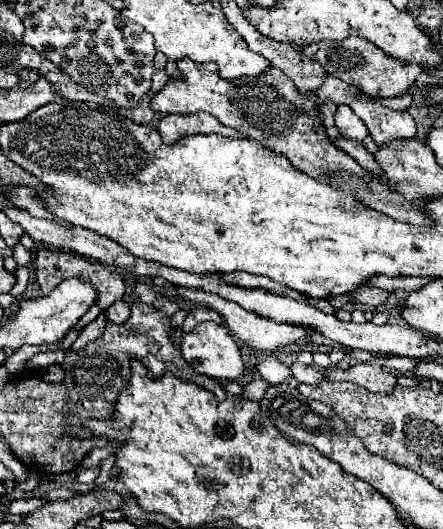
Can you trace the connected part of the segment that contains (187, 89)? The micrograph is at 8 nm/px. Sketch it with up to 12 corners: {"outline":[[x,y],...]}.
{"outline":[[212,62],[152,96],[156,112],[204,110],[312,178],[380,182],[328,140],[312,98],[272,68],[250,82]]}

